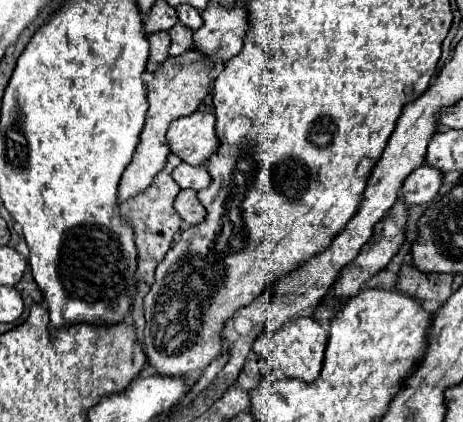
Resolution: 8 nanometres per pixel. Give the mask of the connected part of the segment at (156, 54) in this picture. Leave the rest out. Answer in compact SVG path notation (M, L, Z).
M155 32L155 34L149 34L147 40L149 40L149 46L151 46L147 72L157 72L159 66L169 56L169 34L167 32Z

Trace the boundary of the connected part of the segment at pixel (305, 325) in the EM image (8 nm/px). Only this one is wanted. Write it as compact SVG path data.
M295 318L295 320L287 322L285 326L281 326L279 330L265 332L263 336L259 336L253 344L253 350L261 358L265 358L265 362L273 370L279 370L285 378L297 378L297 380L311 384L321 374L327 338L329 338L327 330L313 318Z

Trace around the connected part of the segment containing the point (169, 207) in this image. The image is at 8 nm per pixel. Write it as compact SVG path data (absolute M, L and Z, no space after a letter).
M169 154L165 168L151 182L151 186L145 192L141 192L139 196L133 196L131 200L125 200L119 206L119 214L123 214L123 218L127 218L135 228L135 244L139 250L139 268L137 270L147 284L153 284L153 272L155 272L157 264L163 260L165 252L171 248L171 242L181 226L181 218L173 208L173 200L181 188L171 178L171 172L173 172L173 168L177 168L177 164L181 164L181 160L173 154Z

